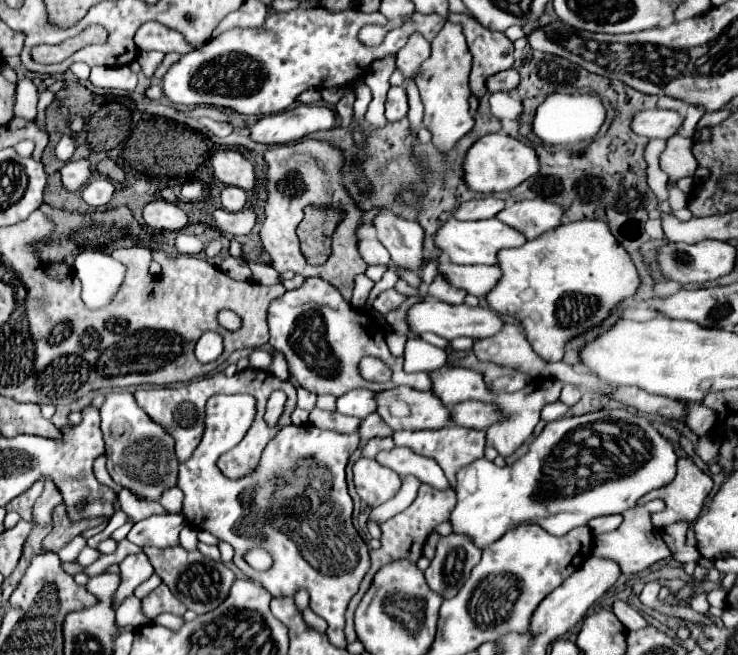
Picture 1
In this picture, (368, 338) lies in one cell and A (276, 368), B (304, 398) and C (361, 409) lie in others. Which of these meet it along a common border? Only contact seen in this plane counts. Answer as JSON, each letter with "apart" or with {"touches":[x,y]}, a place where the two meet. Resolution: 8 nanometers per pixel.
{"A":{"touches":[285,359]},"B":{"touches":[307,390]},"C":{"touches":[357,388]}}

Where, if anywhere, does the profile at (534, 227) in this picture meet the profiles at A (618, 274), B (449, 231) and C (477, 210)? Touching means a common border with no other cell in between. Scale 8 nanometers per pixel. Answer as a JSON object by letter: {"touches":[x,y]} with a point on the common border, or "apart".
{"A":{"touches":[546,233]},"B":{"touches":[512,227]},"C":{"touches":[502,209]}}

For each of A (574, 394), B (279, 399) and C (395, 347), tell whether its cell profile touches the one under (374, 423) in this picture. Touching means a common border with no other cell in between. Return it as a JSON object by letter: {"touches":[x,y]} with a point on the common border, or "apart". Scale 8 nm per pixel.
{"A":"apart","B":"apart","C":"apart"}

